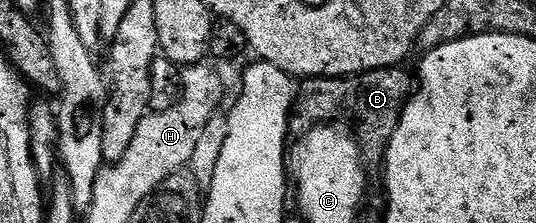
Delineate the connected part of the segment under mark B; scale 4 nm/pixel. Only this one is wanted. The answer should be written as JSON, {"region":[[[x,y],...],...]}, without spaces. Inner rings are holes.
{"region":[[[403,66],[383,67],[341,79],[303,80],[298,87],[295,114],[300,114],[301,121],[308,123],[306,125],[336,124],[347,129],[354,136],[356,146],[369,160],[383,160],[394,137],[394,129],[400,124],[404,104],[414,91],[413,76],[411,79],[404,70]]]}

